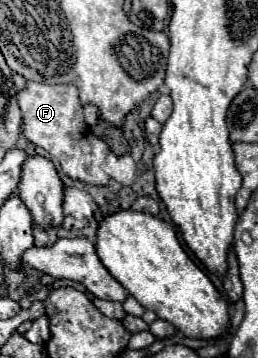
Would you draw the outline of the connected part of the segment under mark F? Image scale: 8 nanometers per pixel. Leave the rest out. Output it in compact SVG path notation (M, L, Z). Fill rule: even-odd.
M26 80L26 88L16 94L16 102L22 110L26 140L50 152L50 156L54 156L64 174L68 174L72 180L80 180L86 184L108 184L108 174L104 172L104 158L110 148L106 140L94 136L84 122L82 102L78 98L76 86Z

